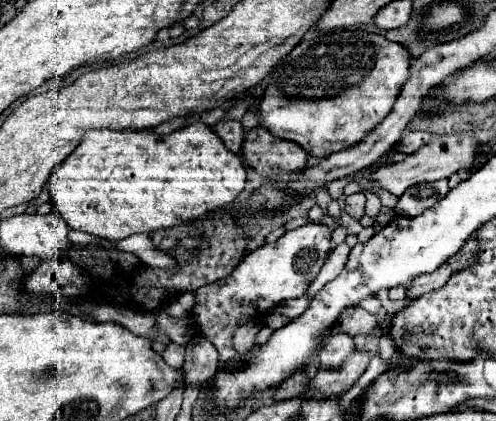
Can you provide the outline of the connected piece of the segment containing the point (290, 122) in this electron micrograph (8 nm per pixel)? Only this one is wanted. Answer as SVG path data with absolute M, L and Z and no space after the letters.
M345 29L303 39L269 73L269 83L263 91L255 115L259 125L269 129L275 137L299 143L309 155L327 157L329 153L337 153L365 139L369 129L373 129L389 113L401 87L411 75L411 59L411 53L401 43L389 41L379 33L369 33L363 29Z

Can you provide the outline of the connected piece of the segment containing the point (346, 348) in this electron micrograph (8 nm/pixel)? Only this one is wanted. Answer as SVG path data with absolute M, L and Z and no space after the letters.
M345 333L331 335L329 341L325 341L325 353L321 353L321 357L319 357L321 367L327 367L327 369L339 367L355 351L357 351L357 347L353 343L353 337L345 335Z

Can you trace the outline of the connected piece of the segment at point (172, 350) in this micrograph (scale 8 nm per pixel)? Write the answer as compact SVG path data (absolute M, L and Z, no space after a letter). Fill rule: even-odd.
M171 343L171 345L163 351L163 359L165 359L165 363L167 363L171 369L181 371L181 369L183 369L183 363L185 363L185 347Z

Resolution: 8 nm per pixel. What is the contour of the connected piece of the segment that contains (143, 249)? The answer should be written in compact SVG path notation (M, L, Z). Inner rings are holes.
M146 233L135 234L116 243L116 248L124 252L131 252L148 266L166 269L179 269L176 260L155 248L151 238Z

